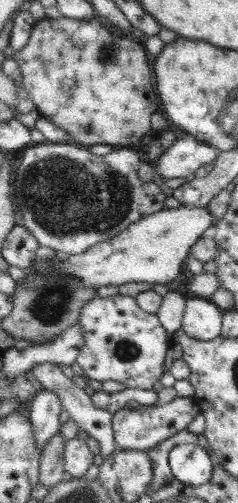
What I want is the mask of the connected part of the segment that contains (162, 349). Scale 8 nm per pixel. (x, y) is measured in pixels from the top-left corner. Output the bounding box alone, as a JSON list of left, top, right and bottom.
[77,293,172,390]

